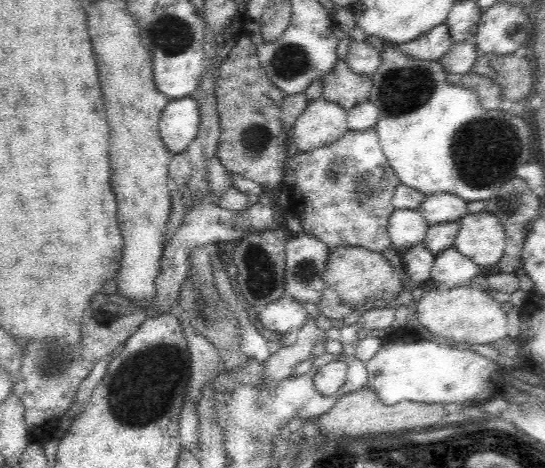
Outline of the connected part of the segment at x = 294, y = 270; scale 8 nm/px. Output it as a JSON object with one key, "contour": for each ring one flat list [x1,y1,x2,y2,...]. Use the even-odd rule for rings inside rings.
{"contour":[[304,231,288,239,286,243,285,293,297,301,307,301,318,305,323,290,328,286,323,282,324,269,331,248,320,239,307,235]]}

